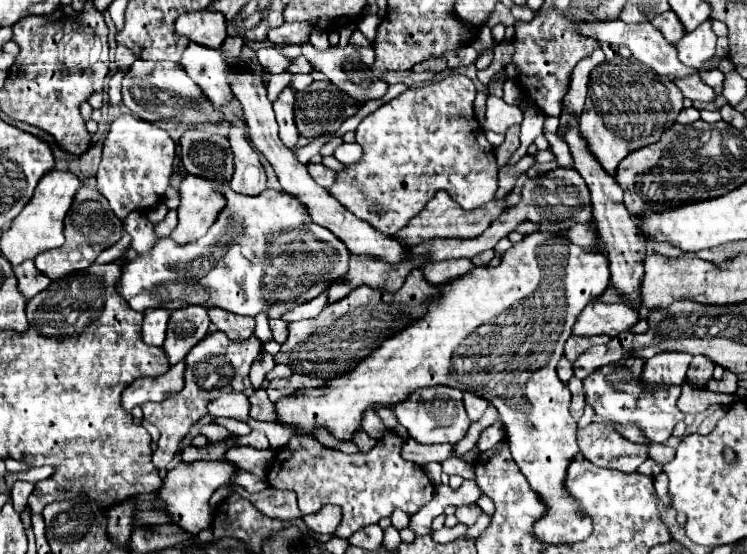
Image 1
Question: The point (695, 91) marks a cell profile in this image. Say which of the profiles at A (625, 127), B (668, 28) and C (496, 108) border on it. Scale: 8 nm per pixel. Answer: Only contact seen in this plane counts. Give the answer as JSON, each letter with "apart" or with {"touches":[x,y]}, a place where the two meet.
{"A":{"touches":[677,87]},"B":"apart","C":"apart"}

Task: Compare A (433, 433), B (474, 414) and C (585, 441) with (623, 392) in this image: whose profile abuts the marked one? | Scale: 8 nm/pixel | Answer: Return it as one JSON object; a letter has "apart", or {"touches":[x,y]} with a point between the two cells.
{"A":"apart","B":"apart","C":{"touches":[603,422]}}

